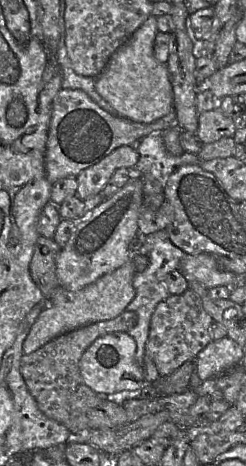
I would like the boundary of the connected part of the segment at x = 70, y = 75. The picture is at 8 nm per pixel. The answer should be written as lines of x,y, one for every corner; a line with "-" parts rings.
61,33
56,58
62,74
62,88
82,90
103,110
112,115
119,116
110,103
97,93
95,89
96,77
85,77
73,70
67,51
66,36

